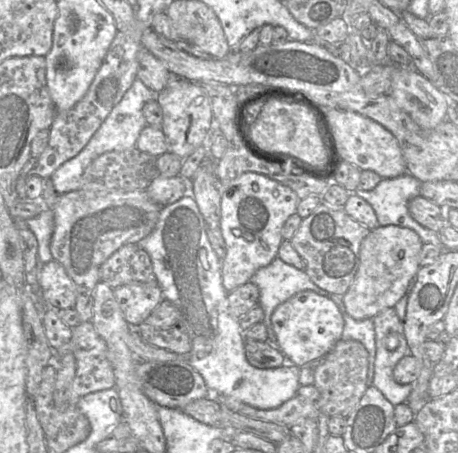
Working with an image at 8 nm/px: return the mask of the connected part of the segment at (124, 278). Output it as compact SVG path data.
M126 244L99 268L99 282L115 289L128 284L159 286L149 254L137 244Z

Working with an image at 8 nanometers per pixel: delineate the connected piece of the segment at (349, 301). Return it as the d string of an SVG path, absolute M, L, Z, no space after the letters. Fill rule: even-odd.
M387 225L371 230L360 246L357 273L343 295L347 313L355 320L373 319L383 310L394 307L420 268L422 246L423 242L418 234L409 228Z

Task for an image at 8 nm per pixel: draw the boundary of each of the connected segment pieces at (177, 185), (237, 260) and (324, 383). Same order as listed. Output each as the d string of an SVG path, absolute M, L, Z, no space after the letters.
M157 175L146 192L153 202L162 207L173 204L182 197L194 196L192 179L180 175L170 178Z
M245 172L224 187L220 186L220 229L226 244L226 256L222 260L222 284L227 292L249 282L256 271L269 265L276 257L282 243L282 228L286 220L297 211L299 198L295 191L268 176Z
M339 340L324 357L324 361L314 368L314 386L320 393L317 407L329 417L347 418L364 395L368 374L368 352L356 340Z

